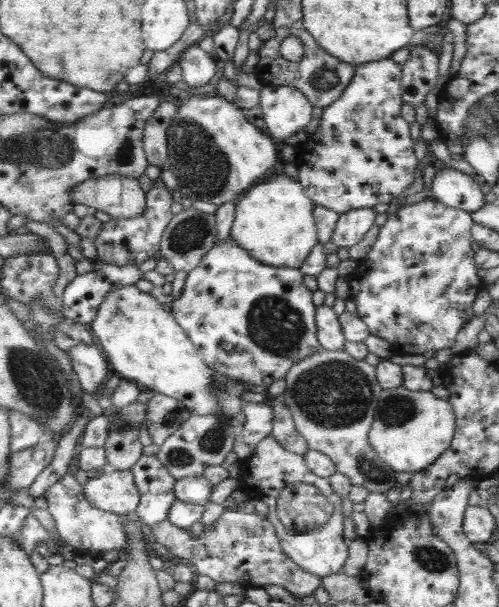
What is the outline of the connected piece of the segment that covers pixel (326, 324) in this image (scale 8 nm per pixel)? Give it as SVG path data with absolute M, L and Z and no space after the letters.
M323 304L316 308L317 339L320 348L330 351L344 350L346 338L334 308Z

